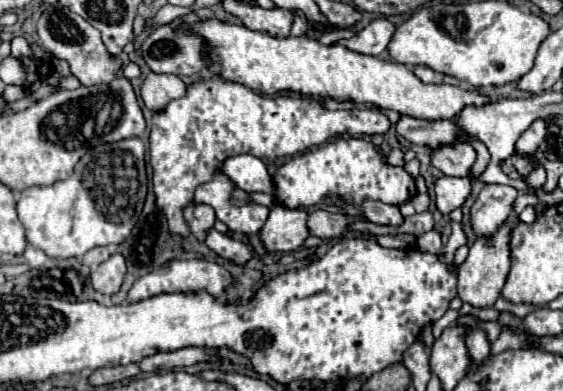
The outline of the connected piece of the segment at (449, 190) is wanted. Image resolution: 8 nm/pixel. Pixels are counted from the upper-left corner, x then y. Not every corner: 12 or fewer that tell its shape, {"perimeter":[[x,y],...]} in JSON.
{"perimeter":[[434,180],[436,208],[450,214],[470,196],[470,180]]}

